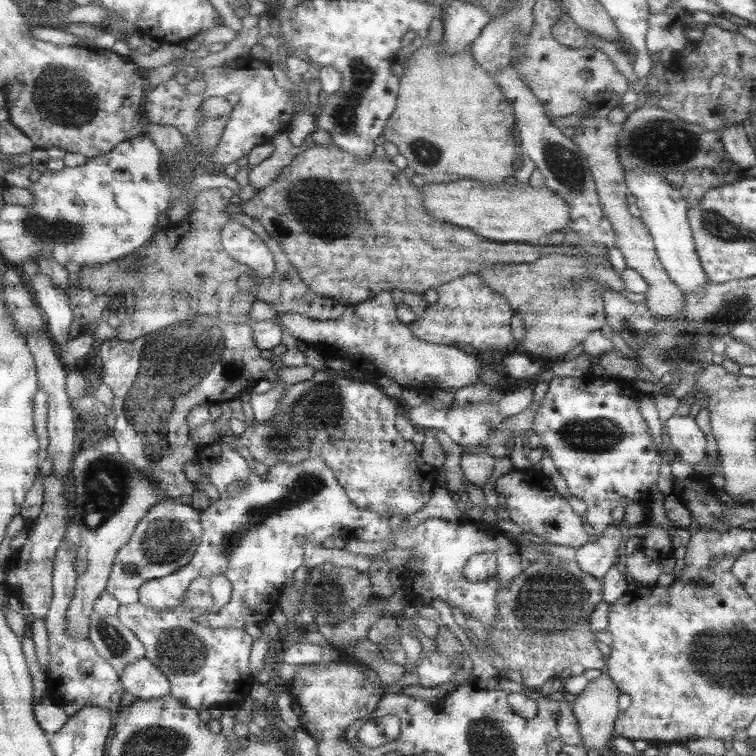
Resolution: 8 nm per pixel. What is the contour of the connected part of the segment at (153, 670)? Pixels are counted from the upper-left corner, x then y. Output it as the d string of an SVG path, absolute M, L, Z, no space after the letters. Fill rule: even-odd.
M148 657L129 664L123 674L125 690L138 699L158 700L173 691L173 681Z

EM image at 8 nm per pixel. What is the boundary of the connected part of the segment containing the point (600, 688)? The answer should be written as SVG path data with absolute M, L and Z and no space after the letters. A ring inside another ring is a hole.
M603 671L596 676L594 681L590 681L585 690L576 695L576 700L572 704L572 714L578 721L578 731L580 731L580 736L587 751L596 750L600 752L611 740L612 731L621 712L618 709L620 694L622 694L620 689L614 685L614 681L610 679L610 676Z

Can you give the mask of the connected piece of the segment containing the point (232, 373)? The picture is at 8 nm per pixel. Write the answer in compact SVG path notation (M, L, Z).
M200 315L156 334L126 342L110 339L104 344L102 356L103 382L114 392L112 410L117 415L113 434L119 440L120 453L127 460L141 468L152 481L158 481L158 487L166 491L172 499L180 499L196 492L197 487L186 474L186 464L195 462L200 455L200 444L190 437L192 427L190 413L201 404L219 404L238 399L243 392L253 388L258 380L266 378L270 370L284 371L285 366L276 366L273 360L262 358L262 350L257 346L253 325L228 324L213 316Z

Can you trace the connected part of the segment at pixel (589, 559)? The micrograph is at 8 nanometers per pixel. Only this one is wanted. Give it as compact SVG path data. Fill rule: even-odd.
M610 523L604 532L583 544L574 558L586 574L601 580L618 560L618 548L622 544L622 530L617 523Z

